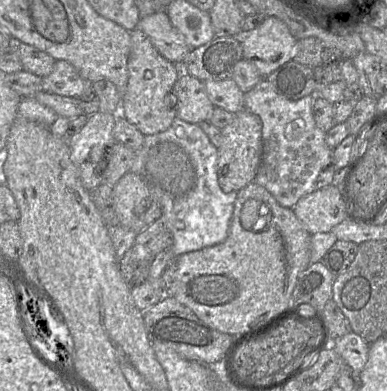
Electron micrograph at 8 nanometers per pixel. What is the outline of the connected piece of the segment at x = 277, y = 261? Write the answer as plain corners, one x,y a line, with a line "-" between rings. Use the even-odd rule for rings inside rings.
251,182
237,193
226,239
219,244
176,257
174,275
167,282
167,297
176,298
212,328
235,337
266,322
291,304
297,280
310,264
310,254
311,234
296,217
293,209
280,205
265,187
-
249,199
257,199
270,209
269,213
261,215
267,216
262,231
246,230
241,224
241,211

